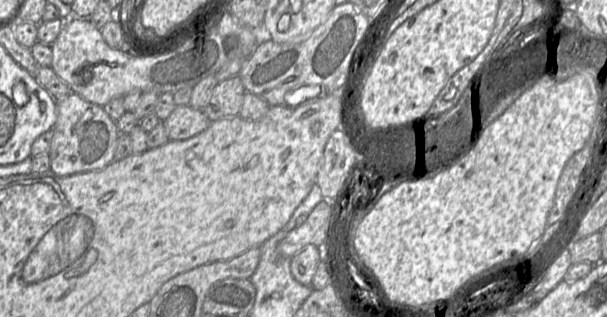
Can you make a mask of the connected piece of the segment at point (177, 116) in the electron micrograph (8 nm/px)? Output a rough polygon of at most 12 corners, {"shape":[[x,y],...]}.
{"shape":[[176,105],[163,122],[169,140],[186,140],[211,121],[203,110]]}

